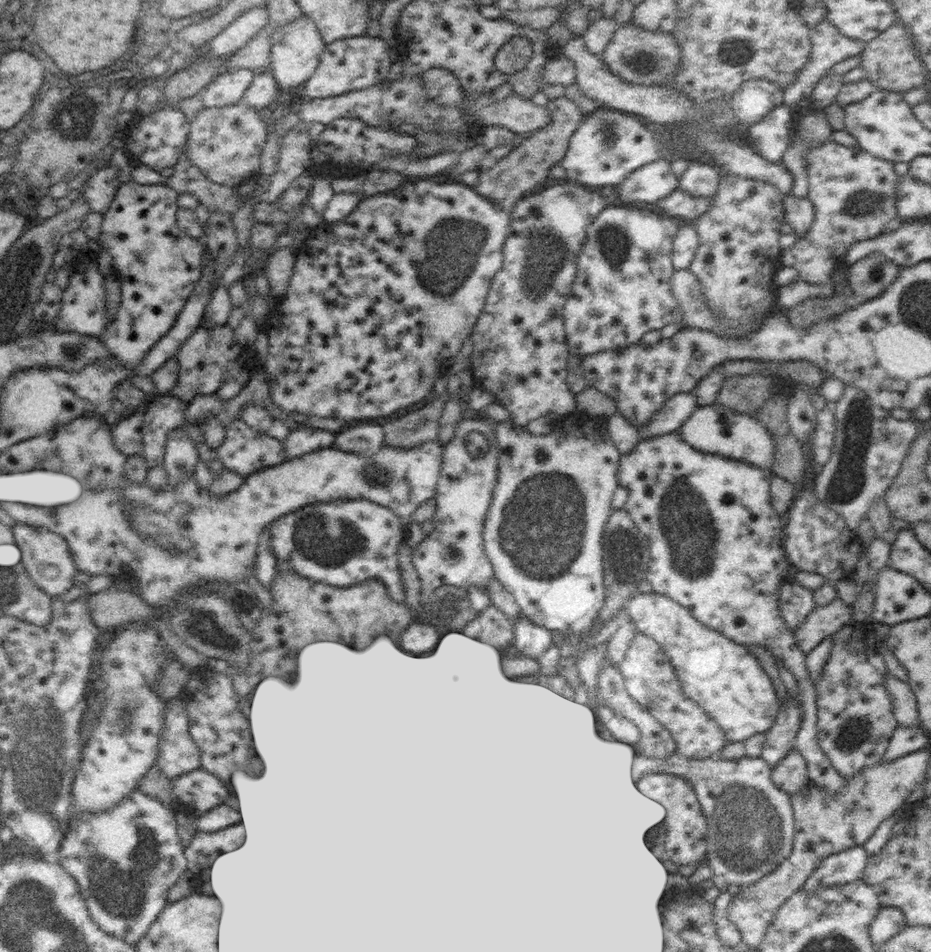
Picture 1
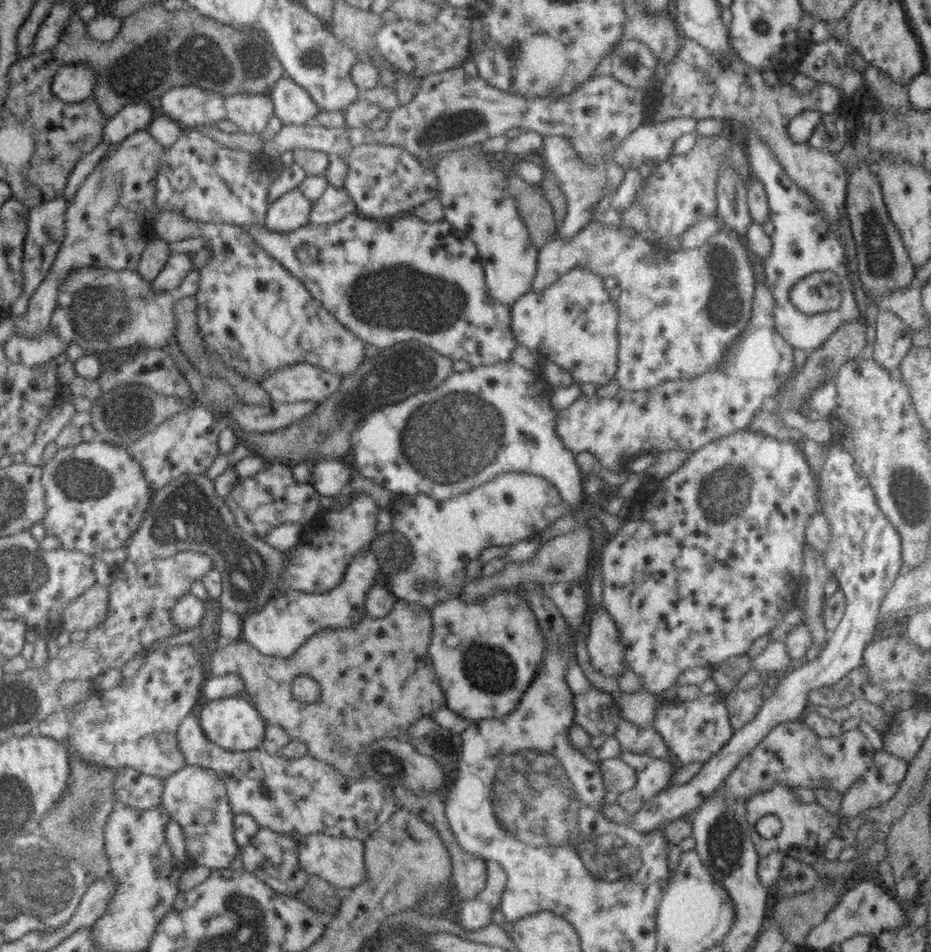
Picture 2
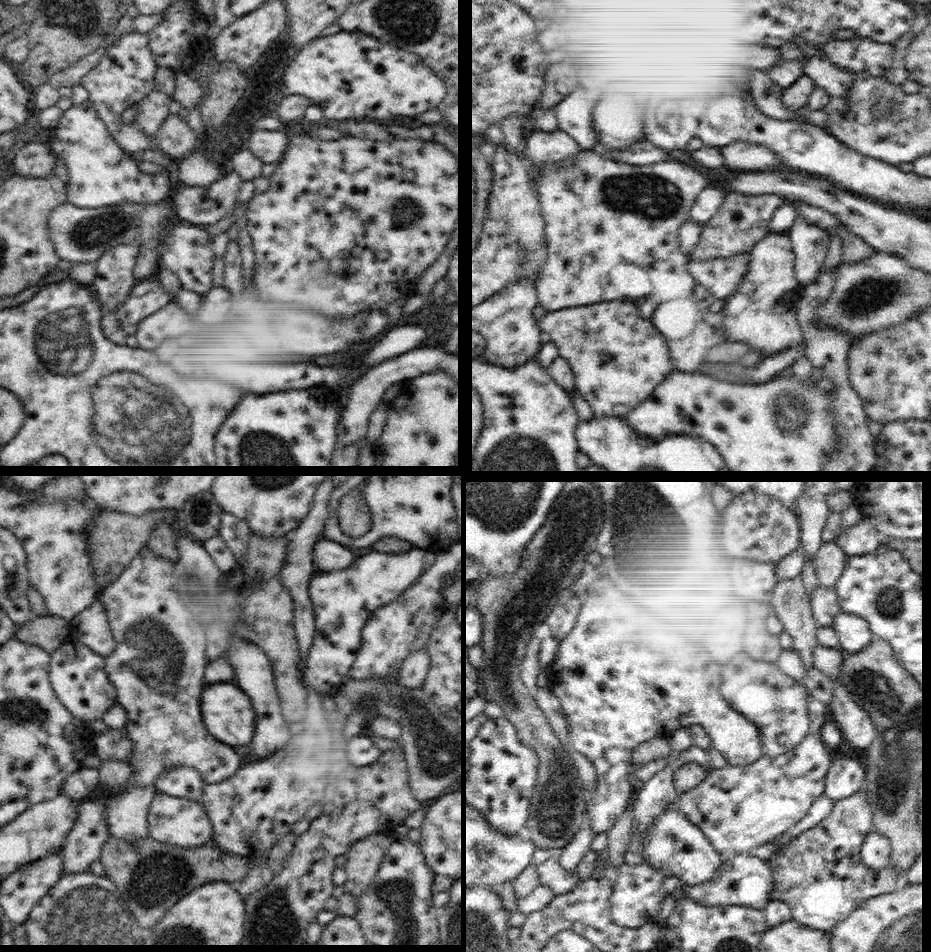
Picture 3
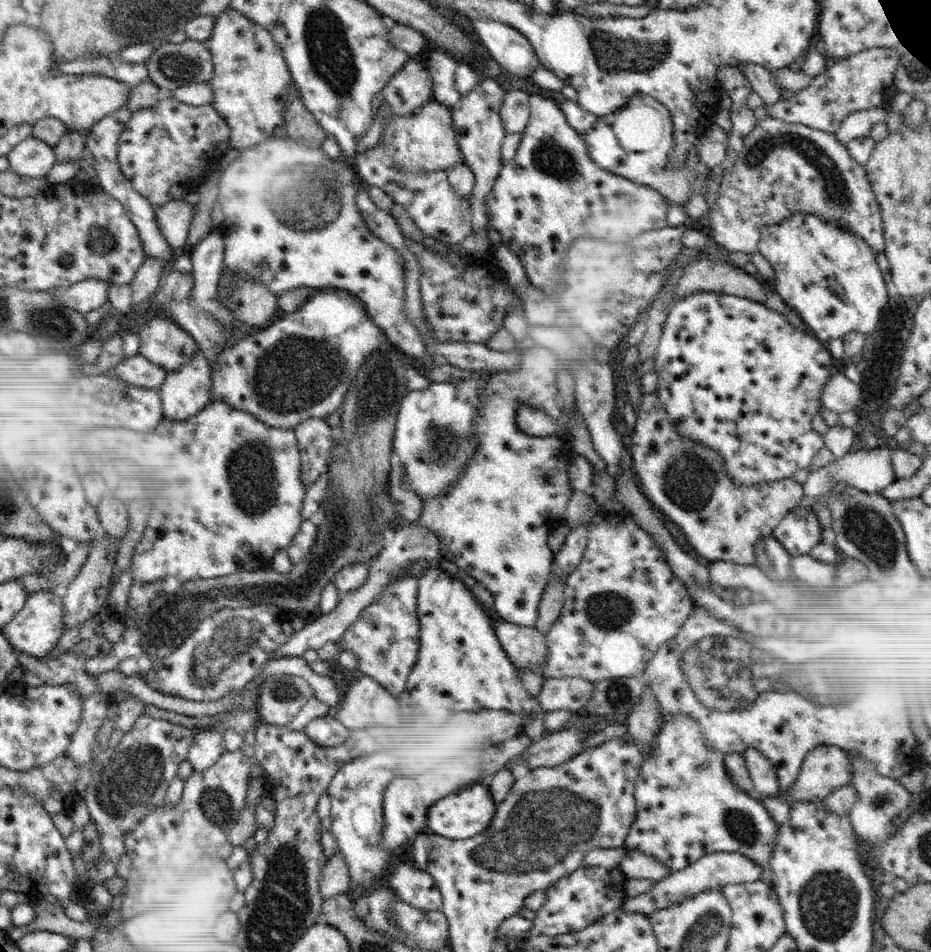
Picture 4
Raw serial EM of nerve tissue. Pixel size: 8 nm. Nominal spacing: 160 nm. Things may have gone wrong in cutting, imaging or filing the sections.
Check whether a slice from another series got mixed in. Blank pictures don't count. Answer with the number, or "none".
none

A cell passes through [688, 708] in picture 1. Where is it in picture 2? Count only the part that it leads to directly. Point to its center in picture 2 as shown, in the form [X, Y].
[302, 381]

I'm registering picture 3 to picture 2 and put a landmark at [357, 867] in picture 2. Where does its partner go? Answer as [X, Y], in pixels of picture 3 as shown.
[80, 608]

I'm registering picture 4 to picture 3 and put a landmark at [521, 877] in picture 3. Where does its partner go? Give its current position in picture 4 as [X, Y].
[143, 699]

